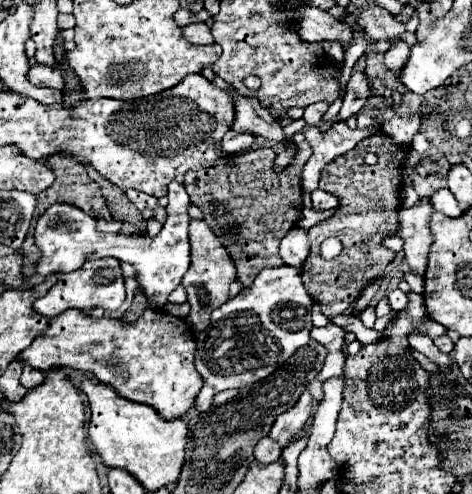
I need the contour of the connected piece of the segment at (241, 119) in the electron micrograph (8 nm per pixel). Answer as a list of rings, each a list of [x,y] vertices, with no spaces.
[[[238,92],[230,94],[236,106],[236,120],[234,120],[234,130],[236,132],[252,132],[254,136],[264,136],[268,140],[280,142],[280,144],[290,144],[288,136],[284,134],[282,126],[276,122],[276,118],[270,116],[266,108],[256,98],[242,98]]]

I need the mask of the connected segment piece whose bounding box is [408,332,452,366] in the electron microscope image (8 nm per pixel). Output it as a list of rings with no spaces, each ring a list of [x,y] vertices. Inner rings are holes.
[[[410,332],[408,342],[410,342],[410,346],[412,346],[414,350],[422,352],[424,356],[428,356],[434,364],[438,364],[438,366],[450,366],[450,364],[452,364],[452,358],[450,358],[448,354],[442,354],[442,352],[434,346],[432,338],[422,336],[420,332]]]

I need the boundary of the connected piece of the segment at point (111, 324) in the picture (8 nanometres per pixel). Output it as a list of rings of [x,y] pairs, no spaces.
[[[148,308],[138,322],[128,324],[122,320],[108,318],[94,320],[92,316],[84,316],[80,310],[66,310],[62,312],[62,316],[48,320],[48,330],[42,332],[42,336],[36,336],[34,344],[30,344],[30,348],[18,354],[16,360],[34,366],[42,372],[48,372],[52,368],[78,368],[82,372],[92,372],[102,384],[110,384],[118,396],[138,404],[154,406],[160,418],[172,420],[180,418],[194,406],[194,400],[202,388],[202,380],[194,368],[194,352],[196,342],[188,322],[170,314],[160,316],[160,312]]]

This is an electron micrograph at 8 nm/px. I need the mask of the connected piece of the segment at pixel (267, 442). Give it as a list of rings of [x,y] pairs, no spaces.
[[[262,438],[256,448],[254,448],[254,456],[258,462],[262,464],[268,464],[268,462],[274,462],[278,460],[282,454],[282,448],[278,448],[278,444],[274,444],[270,438]]]

